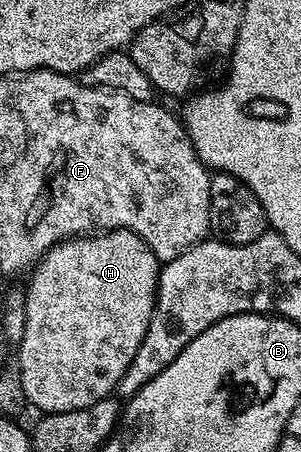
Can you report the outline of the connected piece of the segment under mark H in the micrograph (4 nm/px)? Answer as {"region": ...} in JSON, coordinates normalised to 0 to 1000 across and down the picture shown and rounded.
{"region":[[[385,509],[379,513],[346,513],[339,518],[292,518],[256,522],[233,531],[206,531],[199,540],[183,540],[116,586],[100,604],[90,633],[83,631],[86,655],[80,659],[83,686],[83,735],[80,746],[60,761],[56,808],[66,819],[70,850],[80,856],[86,892],[106,903],[133,903],[126,909],[143,916],[176,912],[226,912],[229,907],[269,907],[282,898],[309,898],[309,889],[336,889],[359,883],[392,861],[402,836],[415,819],[442,801],[455,783],[455,765],[482,748],[482,730],[495,730],[502,697],[515,684],[515,642],[528,635],[528,597],[535,577],[515,569],[508,553],[455,518],[419,509]]]}

